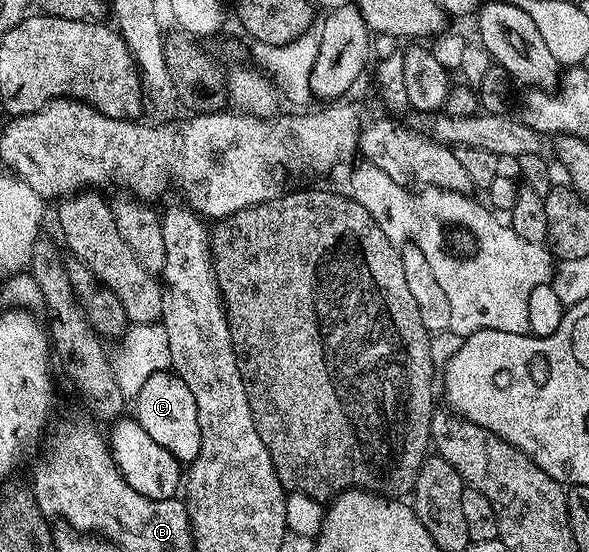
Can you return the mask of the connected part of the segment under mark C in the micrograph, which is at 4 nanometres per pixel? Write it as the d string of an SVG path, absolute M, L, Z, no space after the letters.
M173 372L153 374L144 380L144 388L140 388L136 399L138 414L136 420L179 463L189 464L196 460L200 452L200 420L196 400L192 392Z

